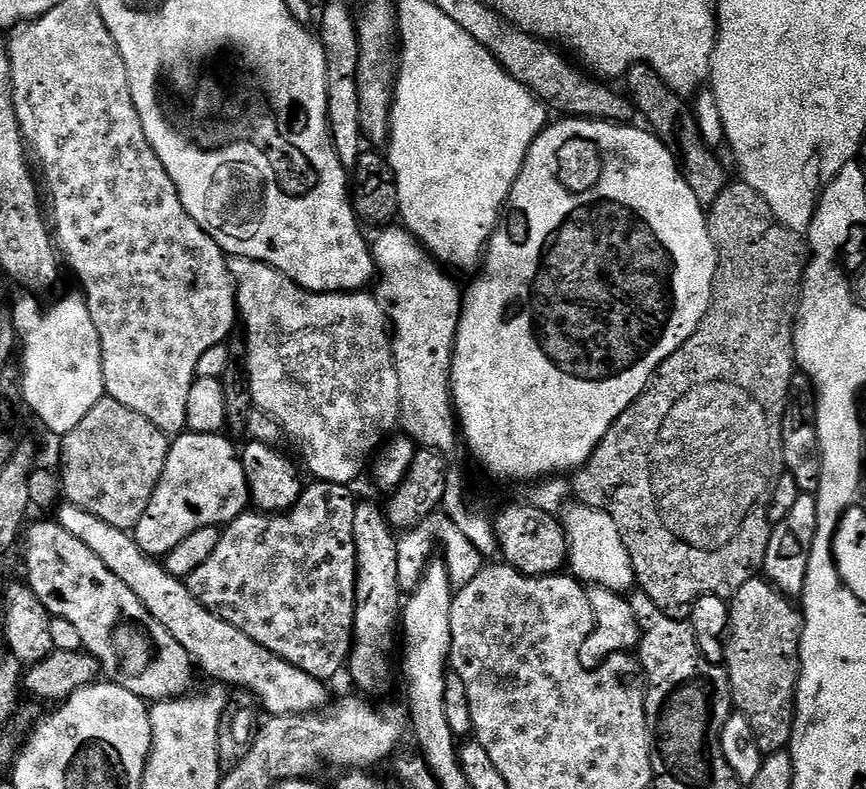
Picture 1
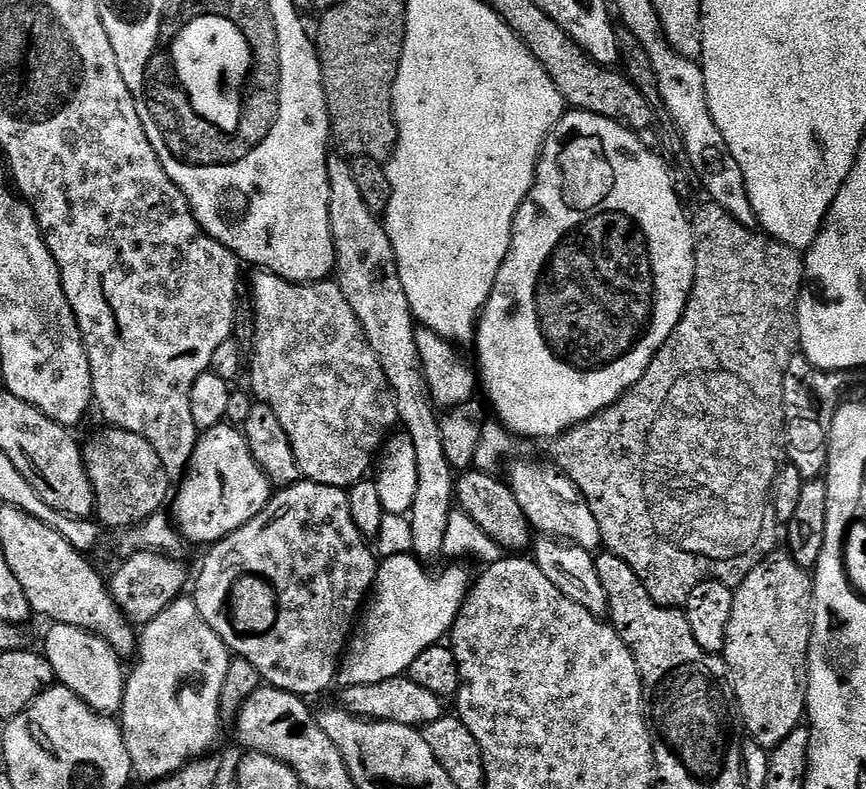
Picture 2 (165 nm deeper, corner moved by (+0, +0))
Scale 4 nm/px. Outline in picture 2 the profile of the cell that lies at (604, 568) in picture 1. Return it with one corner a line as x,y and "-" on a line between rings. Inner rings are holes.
515,460
508,464
513,463
508,468
506,483
512,489
512,497
518,502
518,506
522,506
522,514
526,514
533,529
545,537
577,544
579,548
599,549
602,543
598,523
590,512
590,506
581,499
571,483
562,479
562,473
555,463
539,464
536,460

